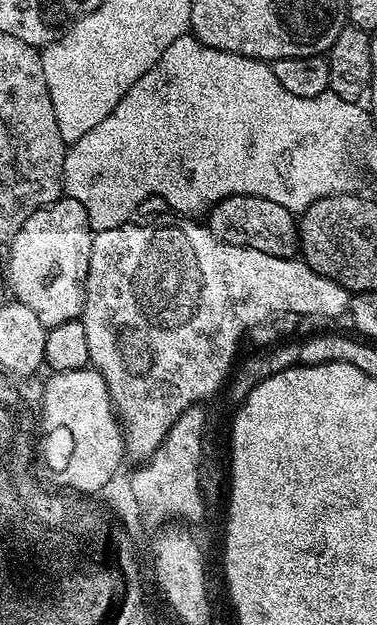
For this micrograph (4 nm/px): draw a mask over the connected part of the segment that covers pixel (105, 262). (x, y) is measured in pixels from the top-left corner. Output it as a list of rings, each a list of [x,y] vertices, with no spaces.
[[[167,215],[171,217],[159,217],[156,221],[147,221],[144,225],[128,223],[118,225],[112,229],[100,229],[91,239],[91,258],[87,268],[87,286],[85,287],[85,299],[81,320],[85,327],[85,336],[89,338],[90,364],[105,379],[109,387],[111,402],[115,412],[123,426],[125,438],[125,453],[135,463],[146,462],[147,458],[154,455],[157,447],[165,439],[165,435],[177,423],[179,416],[190,405],[198,405],[206,402],[206,397],[211,397],[219,388],[224,388],[233,366],[236,364],[235,352],[239,349],[239,340],[244,340],[245,334],[252,329],[261,319],[269,319],[274,313],[300,313],[310,317],[326,319],[326,317],[339,317],[348,312],[351,307],[352,294],[345,287],[341,287],[333,279],[313,271],[306,261],[295,257],[278,257],[277,255],[265,255],[265,251],[253,251],[249,247],[234,245],[228,241],[217,239],[206,224],[197,222],[187,215]]]

